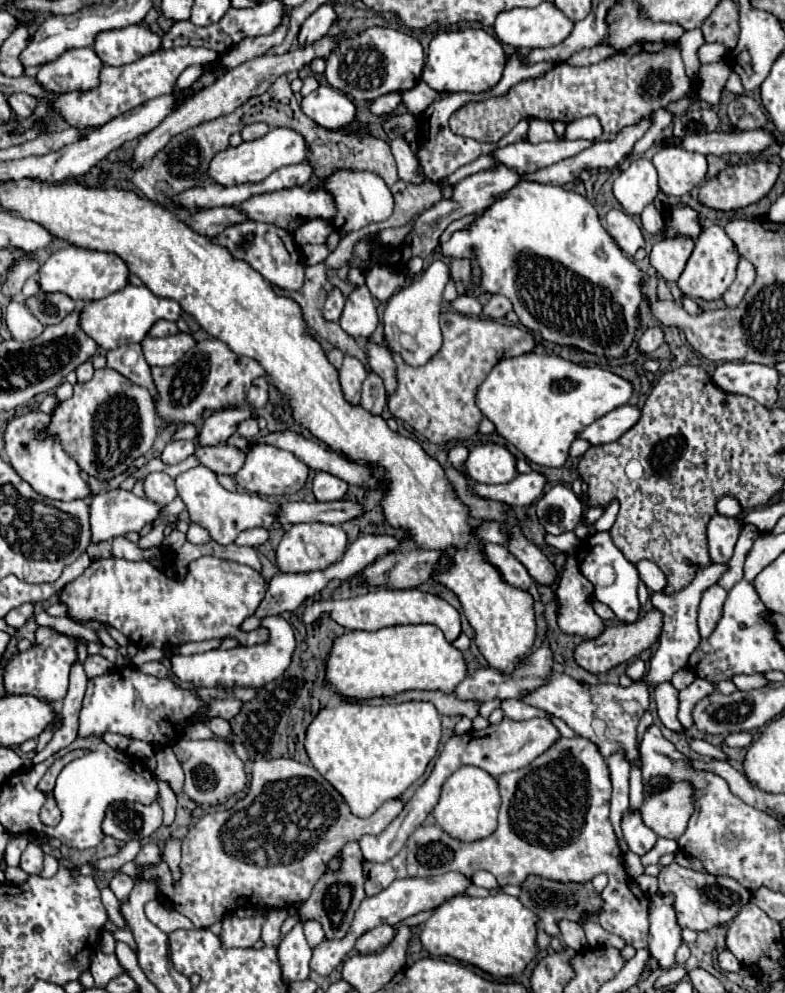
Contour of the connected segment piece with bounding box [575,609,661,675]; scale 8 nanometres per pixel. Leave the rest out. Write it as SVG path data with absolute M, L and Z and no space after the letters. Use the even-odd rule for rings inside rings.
M651 609L645 617L641 617L639 621L635 623L619 623L619 625L613 625L613 627L607 627L605 633L593 641L583 641L575 651L577 651L577 665L591 671L593 675L599 675L599 673L607 673L609 669L621 665L621 663L627 663L629 659L633 659L635 655L639 655L641 651L649 649L657 637L661 633L661 615L657 609Z

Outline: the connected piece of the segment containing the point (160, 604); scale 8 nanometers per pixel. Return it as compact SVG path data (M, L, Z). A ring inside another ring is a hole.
M199 557L191 561L183 579L169 579L147 561L101 559L93 561L83 575L61 589L59 601L67 607L73 621L99 621L115 627L137 647L173 649L189 641L207 641L221 637L237 637L241 645L255 645L269 637L265 628L241 631L241 623L251 617L267 591L265 579L247 565ZM125 579L131 579L131 589L125 589Z

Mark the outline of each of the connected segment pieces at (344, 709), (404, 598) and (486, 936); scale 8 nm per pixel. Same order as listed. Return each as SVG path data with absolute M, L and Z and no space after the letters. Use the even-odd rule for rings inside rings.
M409 701L409 703L395 703L395 705L365 705L365 703L339 703L337 707L325 707L323 711L319 711L319 715L313 719L311 727L307 729L307 755L311 759L311 765L343 795L345 803L349 805L351 813L357 817L367 817L373 815L385 801L389 799L399 799L419 777L423 777L429 761L435 757L437 747L439 747L439 739L441 739L441 715L437 713L433 703L419 703L419 701Z
M377 589L355 599L329 599L329 601L313 601L307 605L303 613L303 623L315 623L323 617L333 619L345 629L363 629L363 631L377 631L391 625L417 625L417 623L431 623L439 627L449 643L453 643L461 635L461 621L457 609L453 609L445 599L425 593L425 591L387 591Z
M497 893L489 897L455 897L421 925L419 941L433 957L455 957L471 963L493 977L521 975L535 957L535 913L527 911L517 897Z

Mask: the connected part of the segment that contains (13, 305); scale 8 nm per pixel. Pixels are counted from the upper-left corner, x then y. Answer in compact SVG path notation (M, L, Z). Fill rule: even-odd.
M15 299L7 305L5 321L13 339L17 341L37 339L45 329L45 325L39 323L39 319L35 319L35 315L31 315L31 311L21 301L15 301Z

